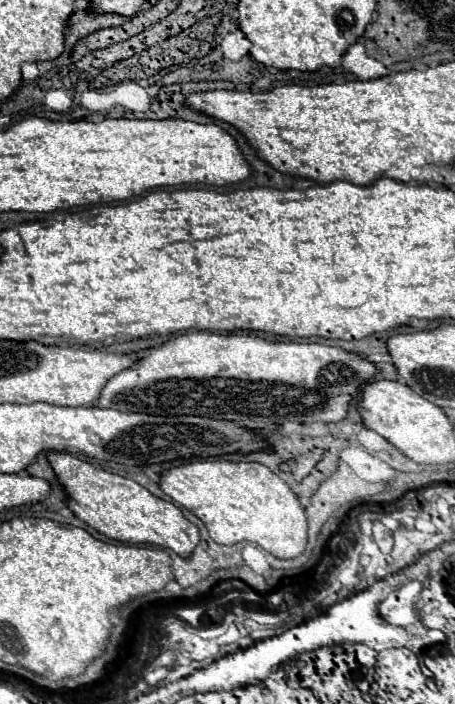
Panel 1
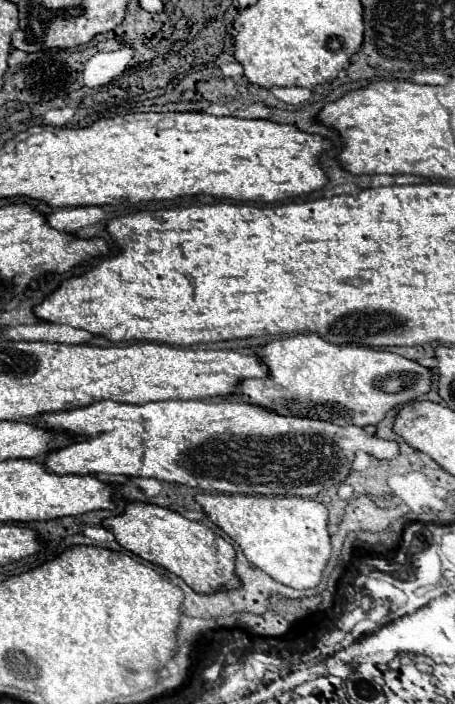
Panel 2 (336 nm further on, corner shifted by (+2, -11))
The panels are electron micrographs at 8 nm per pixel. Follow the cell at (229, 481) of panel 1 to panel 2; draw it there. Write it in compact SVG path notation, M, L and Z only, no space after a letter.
M196 493L194 499L202 505L206 517L208 517L214 525L218 525L234 543L240 545L240 549L242 549L242 553L246 555L246 559L248 559L254 567L258 567L258 569L262 569L264 573L268 573L274 581L284 583L284 585L294 587L294 589L312 589L312 587L316 587L316 585L320 583L322 571L324 571L326 561L328 561L328 557L330 557L330 535L328 535L328 529L326 529L326 525L328 525L328 511L326 511L326 507L324 507L322 503L318 503L318 501L314 501L314 499L304 499L304 497L266 497L266 495L242 495L242 493L236 493L236 495L224 495L224 493Z

